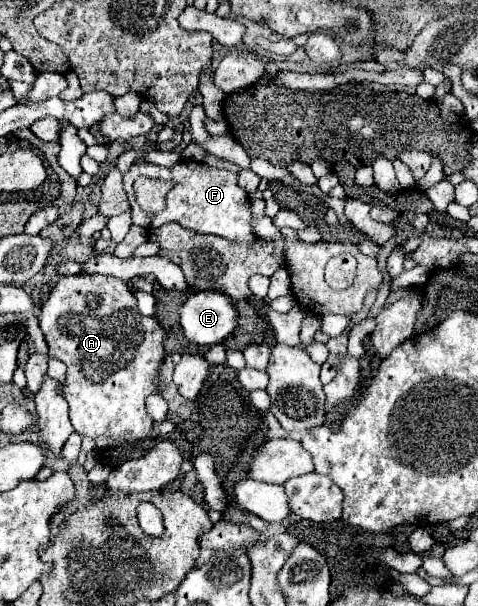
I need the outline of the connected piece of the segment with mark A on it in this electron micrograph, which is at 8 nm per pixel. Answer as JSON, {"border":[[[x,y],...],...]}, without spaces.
{"border":[[[65,275],[61,277],[61,281],[51,289],[49,293],[49,299],[41,305],[41,315],[39,315],[39,325],[41,325],[41,331],[45,335],[45,341],[49,345],[49,357],[53,359],[59,359],[67,365],[67,379],[63,383],[65,387],[65,397],[67,397],[67,403],[69,403],[69,417],[71,417],[71,423],[75,427],[77,433],[85,435],[85,437],[111,437],[111,439],[129,439],[129,441],[143,441],[149,437],[151,433],[151,427],[153,427],[153,417],[147,413],[145,409],[145,399],[155,391],[155,373],[159,369],[159,361],[163,361],[163,327],[155,321],[155,319],[149,319],[149,317],[143,317],[137,309],[137,301],[127,285],[127,281],[123,279],[117,279],[117,277],[107,277],[107,275]]]}

